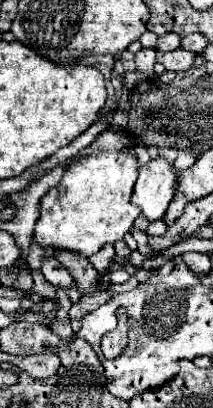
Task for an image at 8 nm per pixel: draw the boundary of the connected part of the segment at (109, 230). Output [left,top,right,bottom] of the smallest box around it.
[34,151,142,257]

